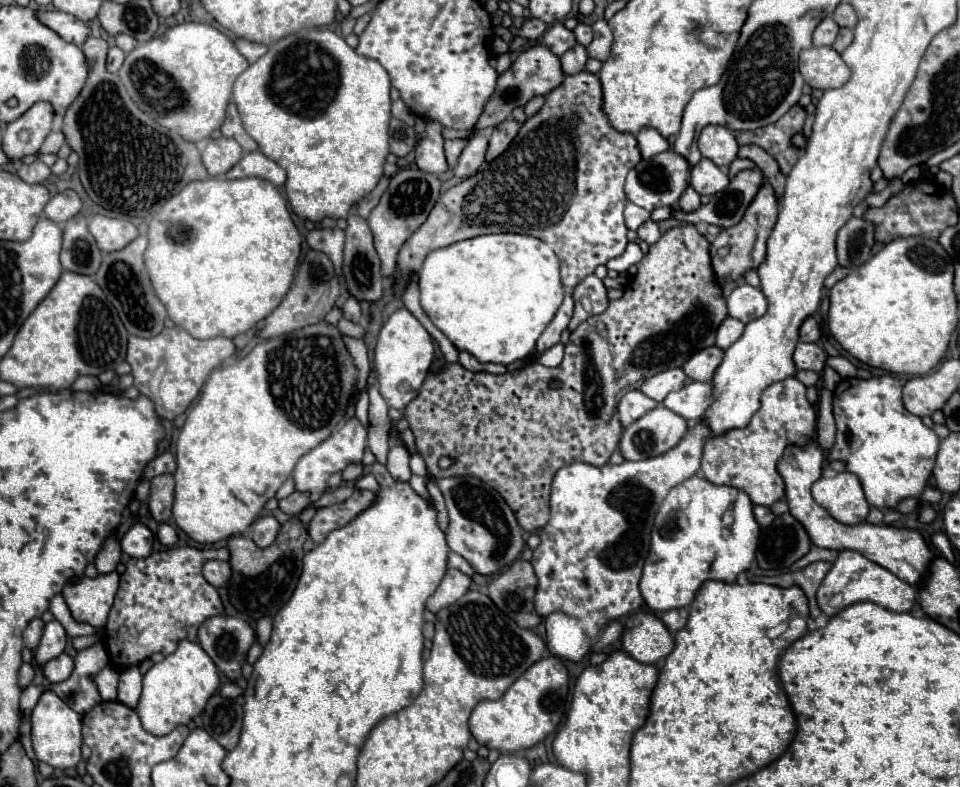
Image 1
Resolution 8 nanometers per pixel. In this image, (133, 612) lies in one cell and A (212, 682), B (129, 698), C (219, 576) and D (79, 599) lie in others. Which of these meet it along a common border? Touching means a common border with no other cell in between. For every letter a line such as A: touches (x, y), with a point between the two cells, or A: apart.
A: touches (178, 644)
B: touches (128, 667)
C: touches (204, 576)
D: touches (113, 601)

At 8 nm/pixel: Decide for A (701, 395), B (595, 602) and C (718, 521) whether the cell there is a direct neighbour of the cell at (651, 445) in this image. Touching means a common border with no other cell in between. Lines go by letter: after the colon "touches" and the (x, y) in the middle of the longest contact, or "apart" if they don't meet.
A: touches (675, 413)
B: touches (661, 453)
C: apart

